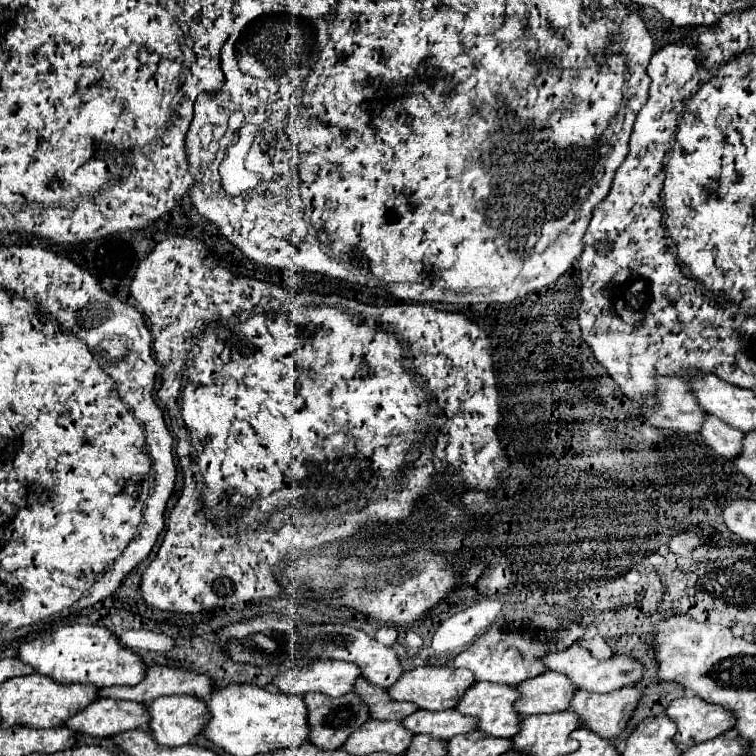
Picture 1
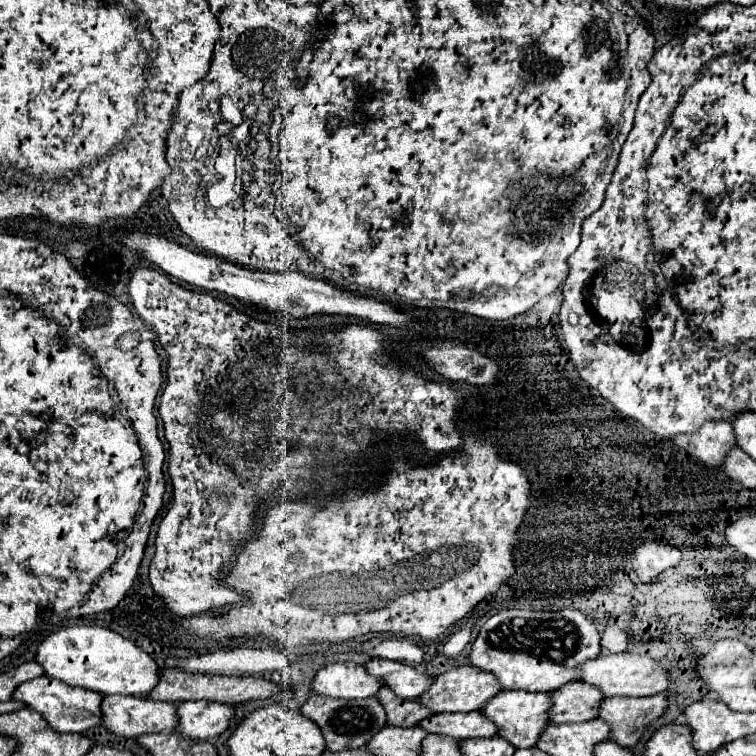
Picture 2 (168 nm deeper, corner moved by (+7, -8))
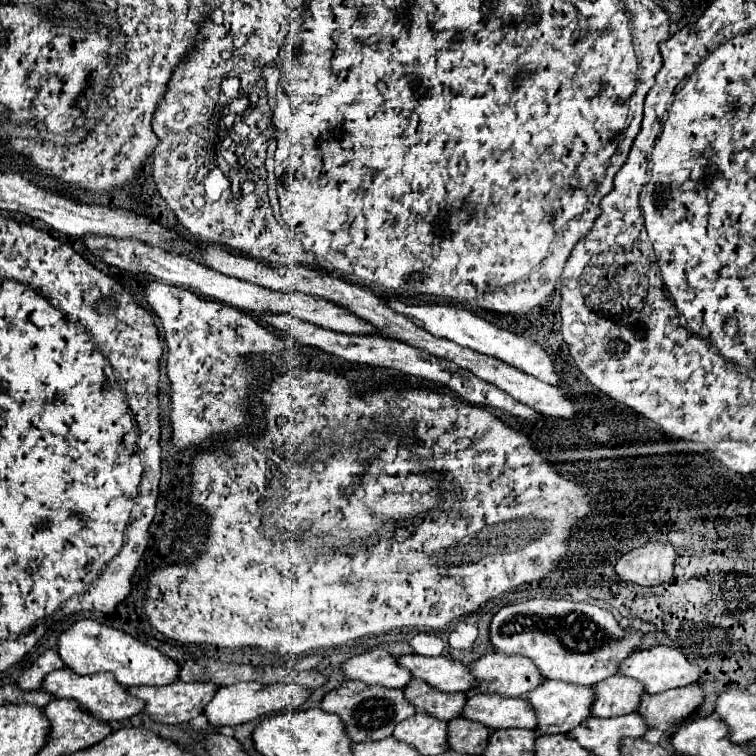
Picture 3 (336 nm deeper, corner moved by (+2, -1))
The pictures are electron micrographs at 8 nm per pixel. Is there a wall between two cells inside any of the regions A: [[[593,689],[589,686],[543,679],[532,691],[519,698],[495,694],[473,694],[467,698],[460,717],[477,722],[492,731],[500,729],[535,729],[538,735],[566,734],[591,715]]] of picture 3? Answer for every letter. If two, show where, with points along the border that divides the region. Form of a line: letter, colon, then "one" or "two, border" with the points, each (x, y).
A: two, border (521, 698), (530, 705), (536, 715), (536, 725), (534, 728)

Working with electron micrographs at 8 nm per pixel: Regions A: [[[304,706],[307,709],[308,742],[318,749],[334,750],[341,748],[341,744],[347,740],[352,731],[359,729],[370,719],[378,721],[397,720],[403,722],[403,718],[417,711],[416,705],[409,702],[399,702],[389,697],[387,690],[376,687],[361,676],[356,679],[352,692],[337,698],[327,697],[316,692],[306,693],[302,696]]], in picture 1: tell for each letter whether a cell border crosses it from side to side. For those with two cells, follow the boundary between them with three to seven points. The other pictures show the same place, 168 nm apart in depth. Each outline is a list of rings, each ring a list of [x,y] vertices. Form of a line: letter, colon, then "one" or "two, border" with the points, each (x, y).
A: two, border (352, 692), (360, 698), (367, 708), (370, 718)

